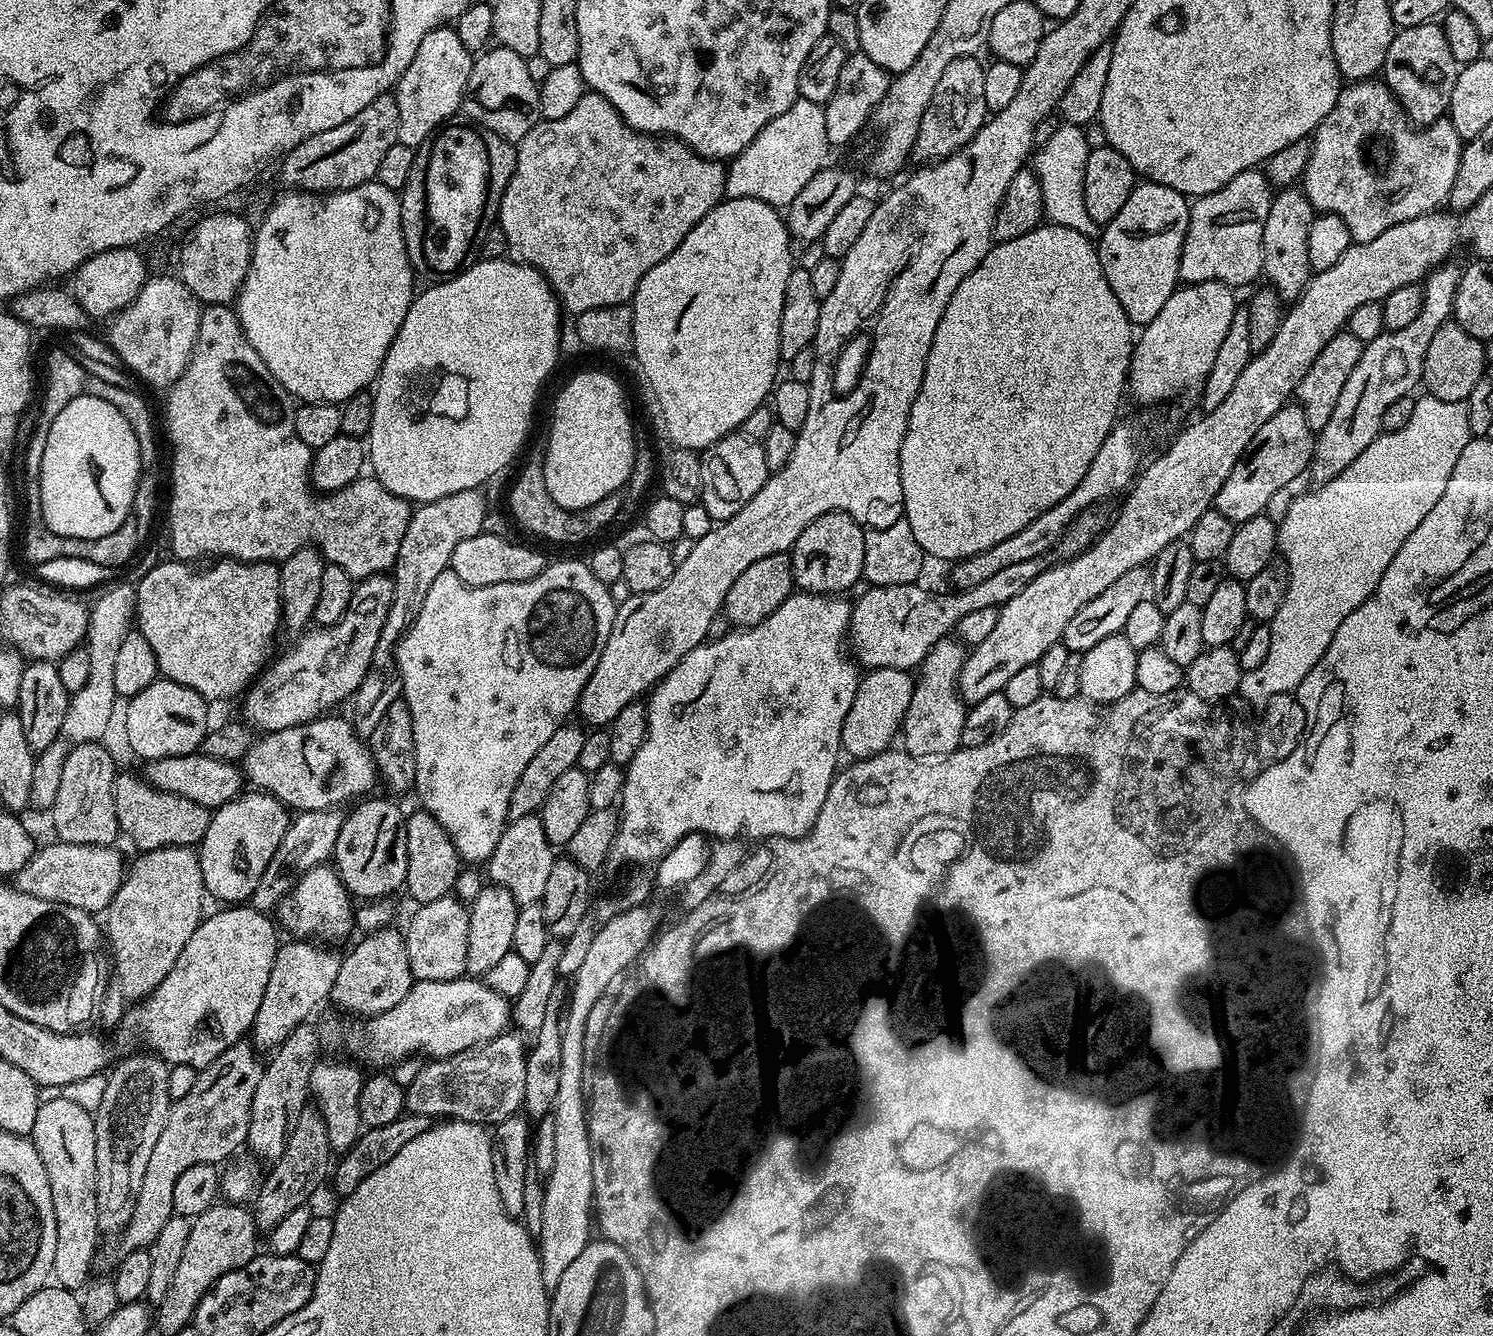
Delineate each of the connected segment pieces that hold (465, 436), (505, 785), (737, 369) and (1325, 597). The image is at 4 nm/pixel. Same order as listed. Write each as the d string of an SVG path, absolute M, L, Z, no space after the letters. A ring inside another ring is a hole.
M477 259L475 262L468 265L462 272L457 272L451 278L441 279L439 282L433 283L430 290L426 291L422 297L413 299L410 310L406 314L406 318L402 322L402 326L398 330L398 334L394 338L394 342L390 346L390 350L386 354L386 358L380 367L380 375L374 381L373 395L373 417L370 421L370 428L366 437L366 460L370 465L371 471L374 473L375 479L380 481L382 486L386 486L386 490L390 490L396 496L401 496L402 499L415 502L417 505L425 504L426 502L434 502L438 498L446 498L446 494L458 494L458 490L470 490L471 488L480 488L484 486L491 476L496 476L516 455L525 447L524 439L528 436L528 427L532 424L532 411L536 408L536 395L540 392L540 387L544 384L544 379L552 372L552 367L556 364L556 359L560 356L560 316L562 317L562 309L560 301L556 299L556 295L552 292L552 287L548 285L548 279L538 270L534 270L525 264L515 264L510 259L503 260L482 260Z
M560 560L557 564L549 563L534 578L526 582L506 582L494 586L478 586L471 588L458 578L451 570L438 574L430 591L426 594L426 602L422 602L422 611L409 626L399 644L396 646L396 664L400 667L400 681L404 687L402 699L408 703L410 718L414 722L414 754L416 755L415 795L420 795L419 807L430 813L446 830L450 842L454 842L456 853L461 861L483 865L494 854L494 846L498 846L498 838L502 838L504 829L509 823L508 807L510 793L518 783L522 770L530 763L530 758L538 754L539 748L547 742L550 734L558 730L569 719L568 716L577 711L580 695L594 674L594 666L598 666L598 658L606 646L606 638L610 638L610 630L614 626L617 601L612 601L613 589L604 584L589 570L587 563L581 560Z
M742 197L737 200L723 199L658 266L654 266L638 282L636 292L632 295L630 307L632 309L632 321L634 330L632 331L631 351L636 352L636 360L640 363L640 368L644 371L644 376L648 379L648 384L652 387L652 392L656 395L656 400L660 403L660 416L664 419L664 428L668 431L671 443L677 448L691 448L693 450L703 450L711 448L717 444L723 436L728 436L737 431L746 422L746 418L754 410L761 410L764 403L769 399L774 385L777 383L778 375L776 371L782 365L780 355L780 323L782 322L782 302L786 298L786 278L790 278L794 267L794 252L792 256L793 241L788 235L788 225L785 217L781 215L775 207L758 198Z
M1421 395L1414 406L1414 414L1410 414L1410 422L1406 422L1402 430L1377 436L1346 470L1342 470L1342 474L1338 474L1338 478L1312 490L1316 492L1293 498L1286 518L1278 521L1278 552L1290 570L1286 602L1282 602L1275 623L1271 625L1270 654L1266 654L1266 662L1240 679L1241 697L1267 702L1271 696L1295 693L1306 674L1310 674L1322 654L1326 654L1338 626L1342 626L1362 602L1371 600L1378 582L1382 582L1382 574L1386 574L1386 566L1390 566L1402 542L1406 542L1406 538L1418 530L1422 518L1434 510L1438 498L1446 491L1450 474L1454 474L1462 450L1466 450L1473 436L1467 403L1442 402L1442 398Z

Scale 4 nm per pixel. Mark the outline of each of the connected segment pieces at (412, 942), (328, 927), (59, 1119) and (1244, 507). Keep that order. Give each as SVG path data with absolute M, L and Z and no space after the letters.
M449 894L434 898L434 902L419 905L416 913L408 920L408 928L403 929L406 955L410 957L413 981L429 980L446 982L461 979L468 972L466 962L466 934L468 933L468 908Z
M323 863L311 868L309 872L299 873L296 887L282 897L274 909L274 916L279 927L289 932L289 937L332 942L328 940L340 940L348 931L353 931L354 900L347 886L340 881L335 867Z
M59 1098L45 1099L38 1110L30 1137L42 1158L42 1166L50 1182L54 1218L58 1226L54 1272L64 1280L80 1280L91 1270L92 1255L96 1252L96 1236L101 1235L96 1205L95 1125L93 1113L82 1110L82 1106Z
M1289 402L1262 425L1262 430L1254 434L1252 441L1244 447L1234 470L1230 470L1230 478L1218 490L1214 506L1230 522L1241 524L1250 518L1263 513L1266 502L1278 490L1295 485L1295 480L1308 471L1308 463L1312 460L1316 438L1310 422L1306 422L1306 414L1299 403Z

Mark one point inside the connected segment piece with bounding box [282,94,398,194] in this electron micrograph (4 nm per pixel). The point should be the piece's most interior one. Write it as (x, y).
(348, 156)

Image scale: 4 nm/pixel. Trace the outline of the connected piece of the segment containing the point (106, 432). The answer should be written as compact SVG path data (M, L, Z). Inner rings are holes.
M79 396L78 398L74 398L74 402L66 402L66 406L62 406L58 418L54 418L54 422L48 427L46 442L42 450L40 501L42 502L42 514L44 515L46 526L50 526L50 530L54 530L54 534L62 534L70 538L86 538L87 540L102 538L102 534L110 534L110 530L118 530L118 526L122 526L122 522L129 519L132 515L134 494L136 493L136 487L140 481L142 471L140 459L142 459L140 443L134 434L134 430L130 426L130 422L119 410L114 406L110 406L110 402L106 402L103 396Z

